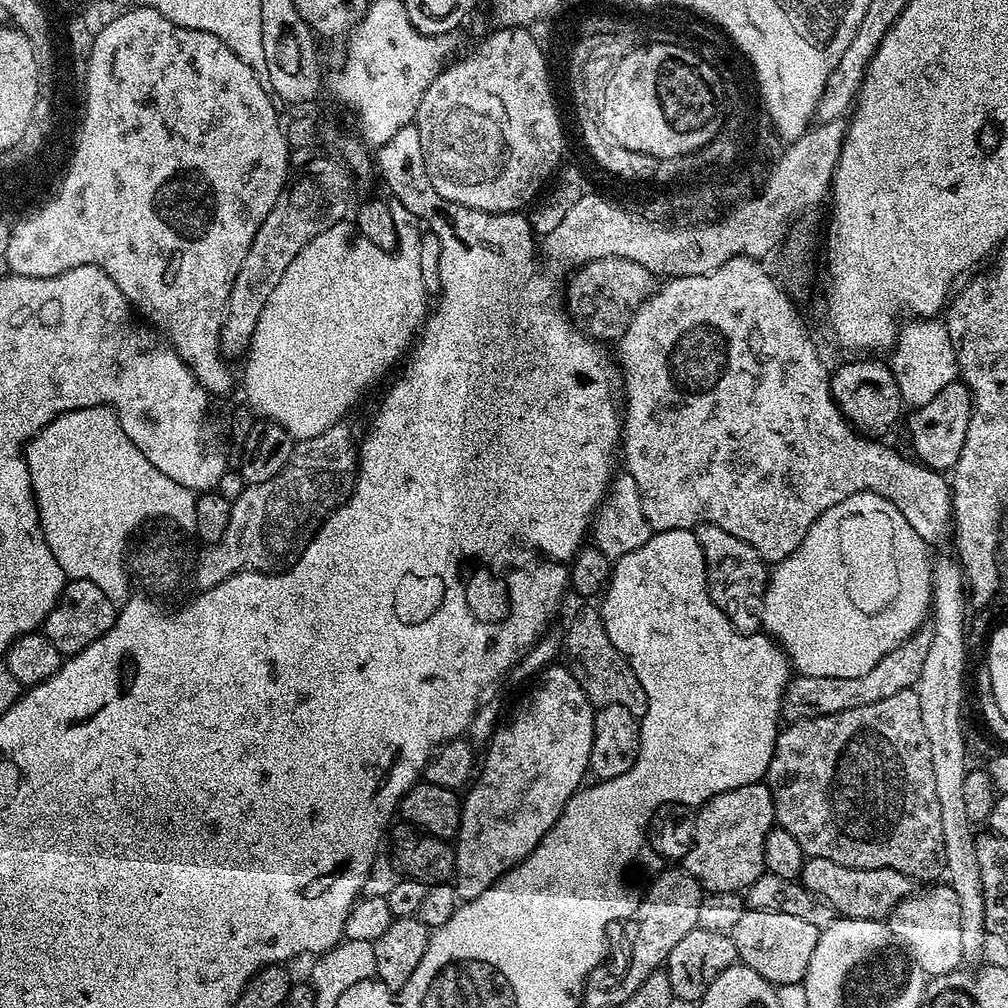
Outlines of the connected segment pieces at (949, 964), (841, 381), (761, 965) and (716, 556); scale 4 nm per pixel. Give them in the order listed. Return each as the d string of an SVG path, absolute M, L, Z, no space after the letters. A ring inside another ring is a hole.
M932 886L929 887L932 888L929 890L929 892L917 891L915 894L906 897L905 900L902 901L902 903L900 903L900 905L896 908L895 912L893 912L890 917L890 925L892 931L896 933L897 937L899 937L899 939L903 941L905 945L907 945L906 943L908 943L909 946L912 947L912 954L910 950L911 963L915 965L915 967L919 969L920 972L927 974L929 977L945 976L946 973L948 972L955 972L957 971L957 969L961 967L961 965L963 965L960 963L962 962L965 963L966 960L964 951L962 950L962 926L960 925L960 907L958 906L958 898L954 894L954 890L950 886L943 886L944 888L936 888L936 887L940 886Z
M852 358L849 364L831 373L832 397L853 428L864 434L884 432L899 418L902 409L896 375L885 361L883 364L880 360L860 359L864 358Z
M748 908L730 931L730 935L736 947L737 961L769 980L774 986L779 986L804 983L810 958L818 945L820 931L821 929L806 922L806 918L798 918L794 914Z
M700 524L694 531L706 562L710 598L738 631L745 634L759 633L762 628L760 615L764 609L764 590L770 575L764 557L754 550L754 546L742 542L742 538L734 538L734 534L713 524Z

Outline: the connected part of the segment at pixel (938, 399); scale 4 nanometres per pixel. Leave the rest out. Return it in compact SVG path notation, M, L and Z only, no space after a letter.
M957 382L946 386L934 399L911 413L908 436L912 439L912 448L916 451L914 456L919 463L937 470L955 469L966 442L966 430L970 430L972 405L972 391L967 384Z

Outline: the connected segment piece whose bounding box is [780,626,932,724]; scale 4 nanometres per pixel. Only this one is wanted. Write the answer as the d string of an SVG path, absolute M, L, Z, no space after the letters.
M922 626L911 639L904 640L890 654L883 656L874 670L866 670L866 674L858 674L858 678L795 675L789 680L788 689L784 692L784 701L780 707L783 719L788 724L797 724L799 720L809 720L815 716L858 710L858 706L870 706L870 702L882 702L882 698L890 698L907 688L915 689L920 682L922 666L926 666L931 642L931 627Z

